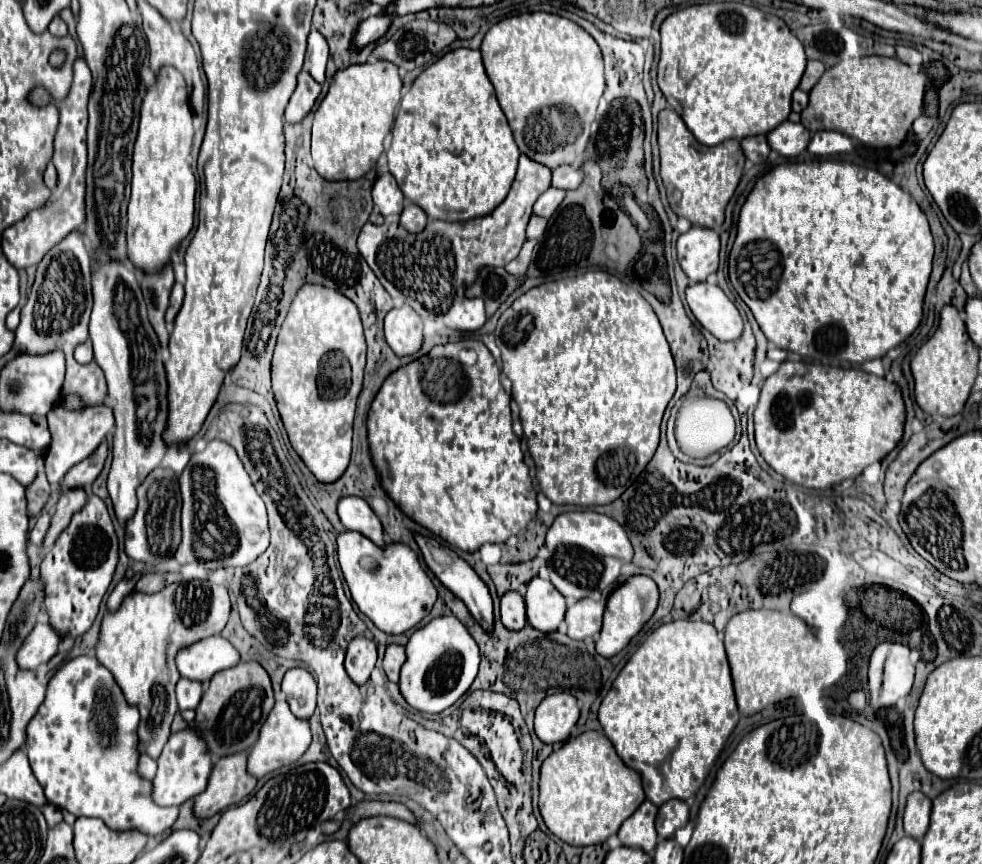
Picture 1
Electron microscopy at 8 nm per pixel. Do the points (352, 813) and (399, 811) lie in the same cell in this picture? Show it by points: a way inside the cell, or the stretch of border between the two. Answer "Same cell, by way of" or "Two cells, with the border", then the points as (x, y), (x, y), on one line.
Same cell, by way of (375, 809)

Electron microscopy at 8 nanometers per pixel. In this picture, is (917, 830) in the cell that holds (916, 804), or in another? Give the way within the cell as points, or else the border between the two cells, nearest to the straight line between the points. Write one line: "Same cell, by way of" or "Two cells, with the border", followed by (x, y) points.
Same cell, by way of (921, 825)

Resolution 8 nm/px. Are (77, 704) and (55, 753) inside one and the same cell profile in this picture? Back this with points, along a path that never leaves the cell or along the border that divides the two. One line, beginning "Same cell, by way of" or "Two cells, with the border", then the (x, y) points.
Same cell, by way of (66, 729)

